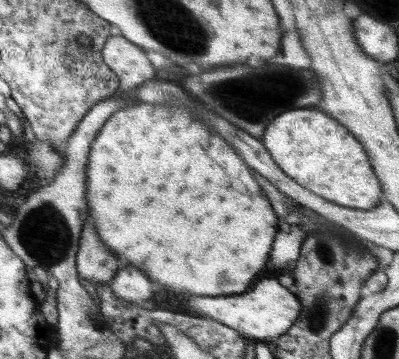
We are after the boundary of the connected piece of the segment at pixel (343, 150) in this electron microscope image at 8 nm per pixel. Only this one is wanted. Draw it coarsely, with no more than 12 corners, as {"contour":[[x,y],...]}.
{"contour":[[306,105],[261,141],[289,178],[370,209],[381,183],[344,125]]}

